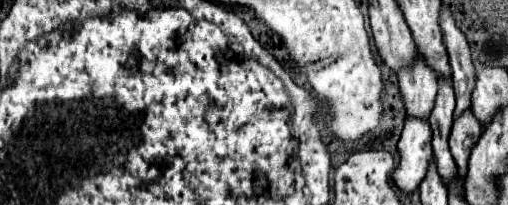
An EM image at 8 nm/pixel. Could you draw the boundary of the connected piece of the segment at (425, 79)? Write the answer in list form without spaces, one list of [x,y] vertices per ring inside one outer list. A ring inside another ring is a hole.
[[[419,55],[415,67],[399,71],[399,91],[405,103],[407,117],[429,119],[435,105],[437,89],[439,87],[437,87],[435,73],[423,63]]]

